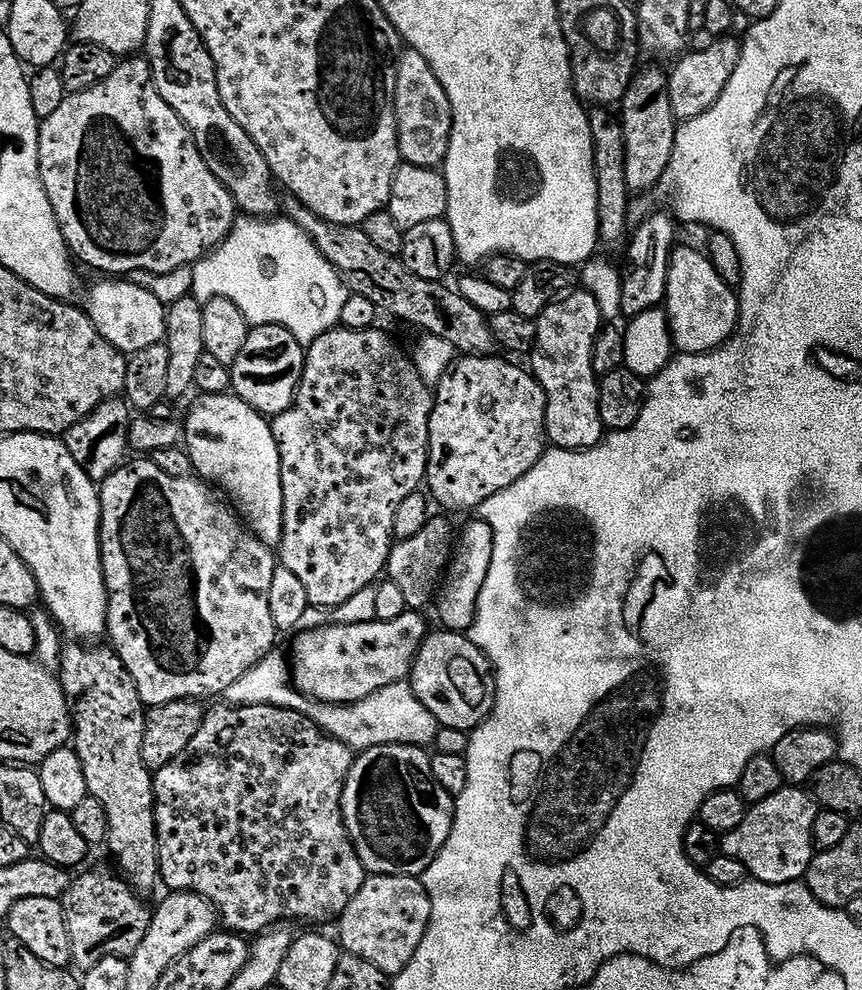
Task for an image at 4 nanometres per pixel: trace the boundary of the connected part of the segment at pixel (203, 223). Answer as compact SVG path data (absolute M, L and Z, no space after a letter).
M144 58L121 59L114 74L110 74L106 82L98 82L98 86L90 90L65 95L62 106L58 106L58 111L50 114L50 118L43 120L40 125L36 158L41 160L42 185L45 186L48 201L54 210L56 221L60 224L71 255L80 264L82 262L96 272L105 272L103 275L108 278L124 278L127 277L127 272L152 272L153 277L158 277L188 265L195 265L195 260L202 259L204 255L207 257L219 247L238 224L236 199L210 170L205 153L201 152L196 137L184 125L183 118L173 110L172 105L166 102L162 94L158 94L156 83L152 81L152 68Z

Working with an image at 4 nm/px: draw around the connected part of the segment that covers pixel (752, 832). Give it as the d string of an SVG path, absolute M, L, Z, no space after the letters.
M800 786L779 788L761 804L749 807L748 817L738 830L723 837L727 855L737 856L744 863L747 875L764 884L795 884L803 881L812 865L814 841L812 831L818 811L811 791L803 792Z

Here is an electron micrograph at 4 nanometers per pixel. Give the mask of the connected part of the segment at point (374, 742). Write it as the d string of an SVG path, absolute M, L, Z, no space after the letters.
M408 682L391 684L388 688L376 692L364 700L355 700L353 704L328 706L320 720L329 728L335 739L343 740L353 750L363 750L383 744L415 744L417 746L435 745L440 723L426 710L426 706L412 691Z

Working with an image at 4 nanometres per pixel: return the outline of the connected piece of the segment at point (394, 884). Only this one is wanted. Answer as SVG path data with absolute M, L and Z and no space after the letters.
M369 875L338 918L338 944L349 956L361 956L384 974L400 972L410 962L428 929L430 898L423 879L415 876Z

